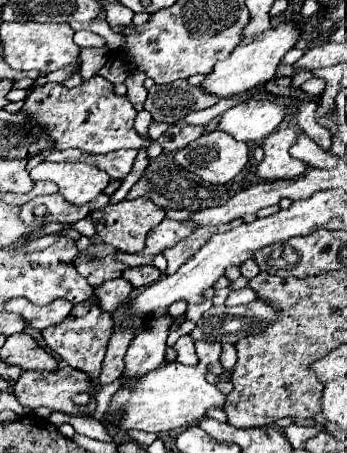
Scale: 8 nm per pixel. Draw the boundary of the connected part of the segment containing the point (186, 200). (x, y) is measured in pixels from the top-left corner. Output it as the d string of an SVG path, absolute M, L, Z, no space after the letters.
M162 155L154 161L150 161L148 169L140 177L140 181L128 191L126 197L136 199L136 197L148 197L152 203L156 203L162 209L184 209L184 211L198 211L204 207L214 207L222 205L222 201L228 201L232 191L226 185L210 185L200 181L200 177L194 177L194 173L182 169L176 165L174 159Z

